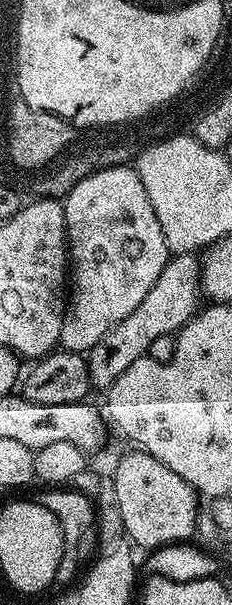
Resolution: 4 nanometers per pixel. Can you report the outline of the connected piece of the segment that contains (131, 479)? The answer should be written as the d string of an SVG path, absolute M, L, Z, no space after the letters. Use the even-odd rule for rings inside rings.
M129 450L117 464L117 473L111 477L111 483L117 501L124 535L130 536L144 550L154 550L169 544L188 541L196 533L198 493L193 487L175 474L163 462L154 456L148 456L140 450Z

